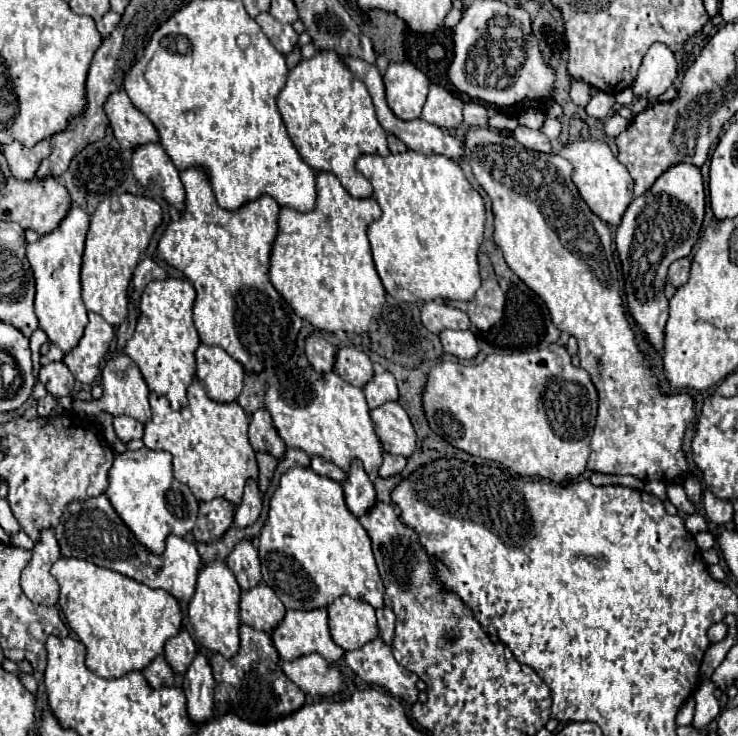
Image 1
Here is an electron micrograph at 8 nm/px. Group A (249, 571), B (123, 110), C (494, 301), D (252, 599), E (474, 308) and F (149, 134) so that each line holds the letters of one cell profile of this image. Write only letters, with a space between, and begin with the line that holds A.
A
B F
C E
D

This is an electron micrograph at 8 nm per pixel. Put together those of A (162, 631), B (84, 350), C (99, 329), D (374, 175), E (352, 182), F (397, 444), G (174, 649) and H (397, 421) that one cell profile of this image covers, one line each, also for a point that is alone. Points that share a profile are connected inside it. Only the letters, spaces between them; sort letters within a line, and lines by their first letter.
A
B C
D
E
F H
G

